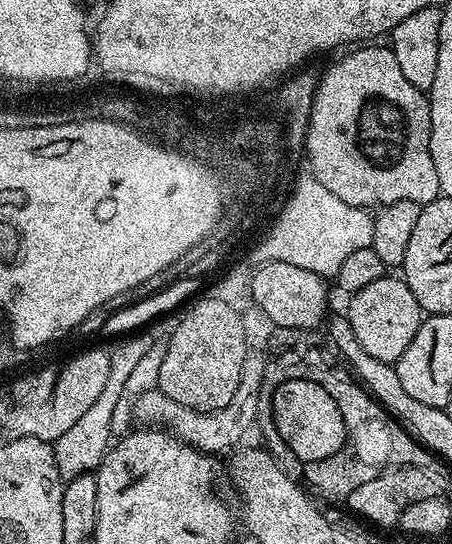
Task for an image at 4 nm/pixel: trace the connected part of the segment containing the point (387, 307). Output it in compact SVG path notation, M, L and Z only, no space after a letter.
M388 275L377 279L377 283L369 283L369 287L361 287L361 291L350 294L345 316L353 327L353 335L357 335L357 343L373 359L381 359L381 363L394 365L405 355L405 347L413 343L413 335L421 327L425 314L417 299L413 299L413 291L398 276Z

